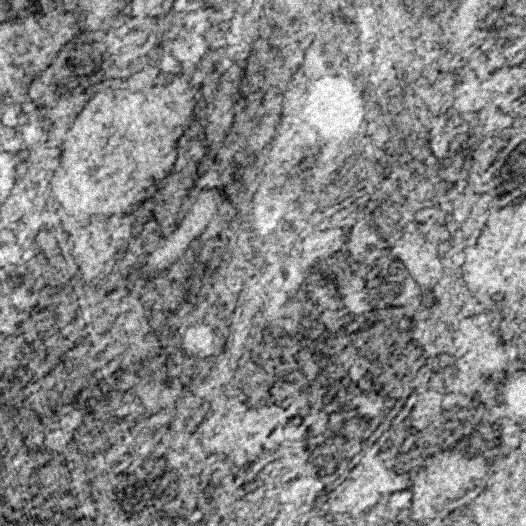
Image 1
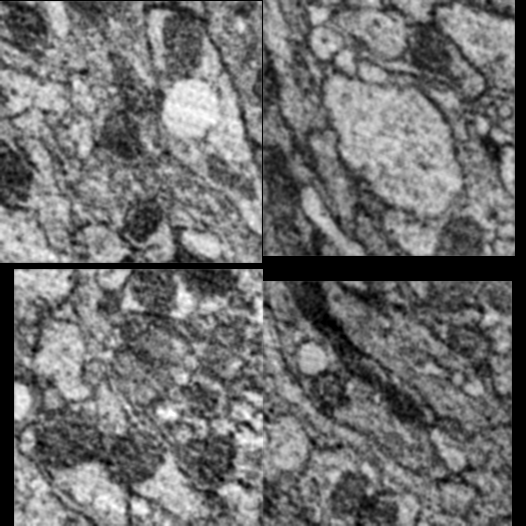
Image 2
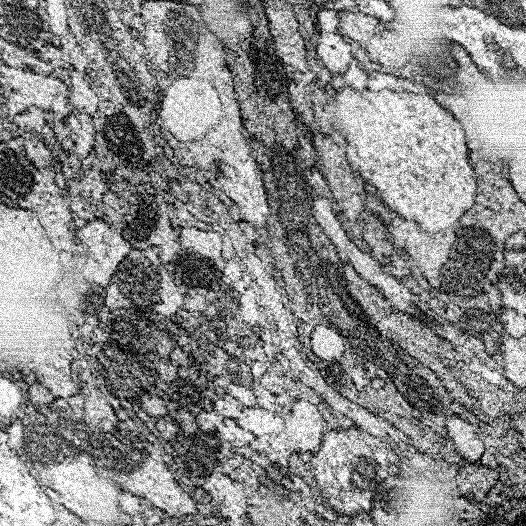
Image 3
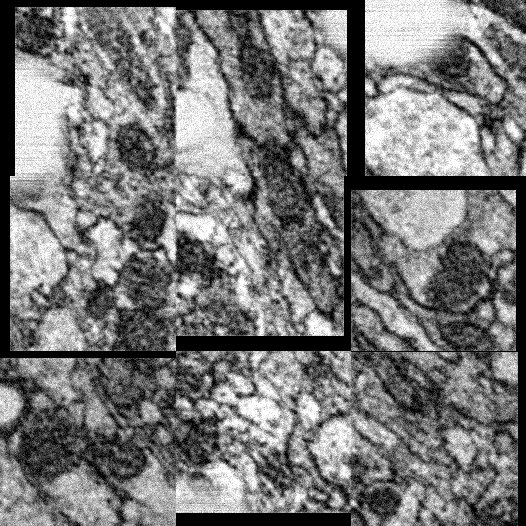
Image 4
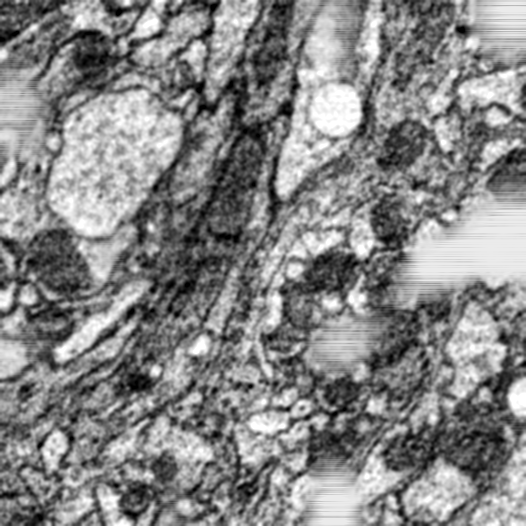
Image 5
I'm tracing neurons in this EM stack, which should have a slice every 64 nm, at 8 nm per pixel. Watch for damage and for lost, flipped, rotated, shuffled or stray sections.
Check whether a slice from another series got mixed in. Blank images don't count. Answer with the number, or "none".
none

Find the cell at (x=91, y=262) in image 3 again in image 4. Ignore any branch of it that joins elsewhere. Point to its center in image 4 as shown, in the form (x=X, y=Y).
(x=115, y=250)

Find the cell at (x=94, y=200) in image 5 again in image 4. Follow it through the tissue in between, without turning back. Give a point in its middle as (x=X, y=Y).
(x=429, y=153)

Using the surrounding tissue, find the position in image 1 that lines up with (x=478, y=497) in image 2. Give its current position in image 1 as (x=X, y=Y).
(x=32, y=480)

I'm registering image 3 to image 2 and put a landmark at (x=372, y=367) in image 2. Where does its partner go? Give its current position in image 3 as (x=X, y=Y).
(x=387, y=350)

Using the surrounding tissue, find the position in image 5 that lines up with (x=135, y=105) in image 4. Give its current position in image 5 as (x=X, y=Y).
(x=404, y=99)

